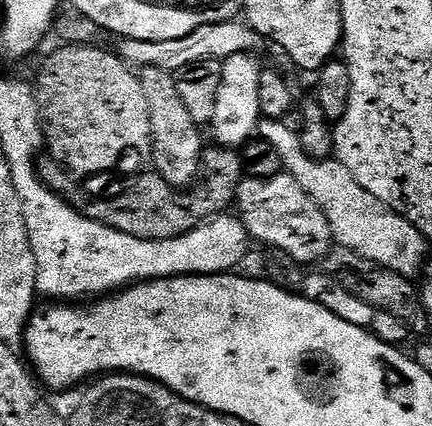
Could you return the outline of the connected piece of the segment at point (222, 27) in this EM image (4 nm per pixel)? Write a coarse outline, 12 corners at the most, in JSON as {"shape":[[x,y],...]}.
{"shape":[[244,21],[203,24],[179,40],[120,39],[134,68],[174,72],[253,54],[263,45]]}

